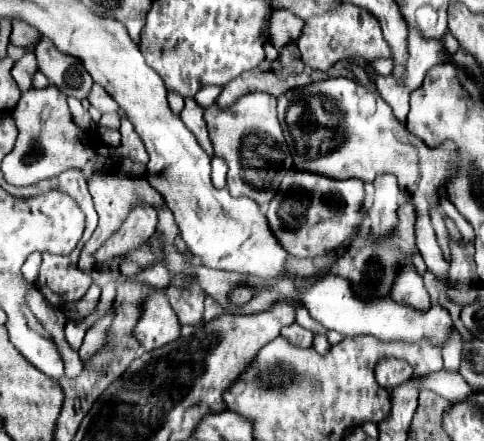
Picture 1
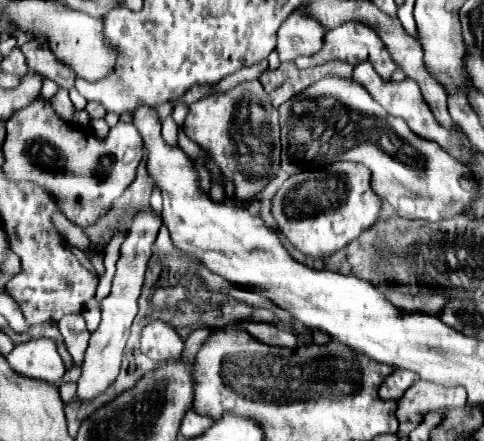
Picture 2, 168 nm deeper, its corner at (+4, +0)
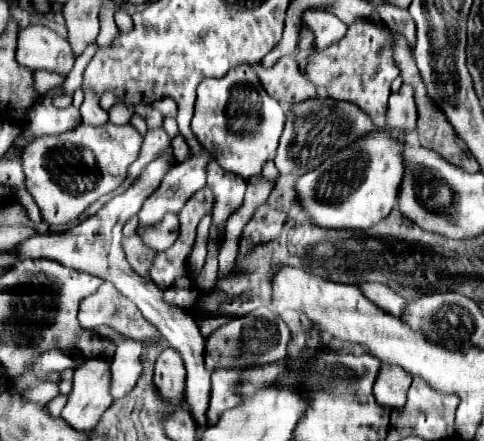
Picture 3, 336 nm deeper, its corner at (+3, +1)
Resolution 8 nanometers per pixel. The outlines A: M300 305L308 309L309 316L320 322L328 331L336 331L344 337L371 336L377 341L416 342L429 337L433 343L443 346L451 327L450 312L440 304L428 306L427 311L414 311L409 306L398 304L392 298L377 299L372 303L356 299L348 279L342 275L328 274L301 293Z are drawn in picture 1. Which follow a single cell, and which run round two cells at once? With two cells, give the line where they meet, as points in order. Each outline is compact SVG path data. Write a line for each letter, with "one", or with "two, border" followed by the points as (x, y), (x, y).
A: one

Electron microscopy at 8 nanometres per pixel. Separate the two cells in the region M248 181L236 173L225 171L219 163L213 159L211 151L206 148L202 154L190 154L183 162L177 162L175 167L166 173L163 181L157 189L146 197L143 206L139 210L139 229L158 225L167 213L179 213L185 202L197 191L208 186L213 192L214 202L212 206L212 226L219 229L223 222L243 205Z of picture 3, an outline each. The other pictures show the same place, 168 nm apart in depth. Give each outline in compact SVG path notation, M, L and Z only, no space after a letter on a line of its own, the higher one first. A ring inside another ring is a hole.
M206 148L206 152L202 154L190 154L183 162L177 162L175 167L166 173L163 181L158 185L157 189L146 197L143 206L139 210L139 229L158 225L167 213L179 213L185 202L196 193L207 186L206 182L206 166L213 159L211 151Z
M211 159L206 166L206 182L214 196L212 226L219 229L243 205L248 181L236 173L225 171Z

